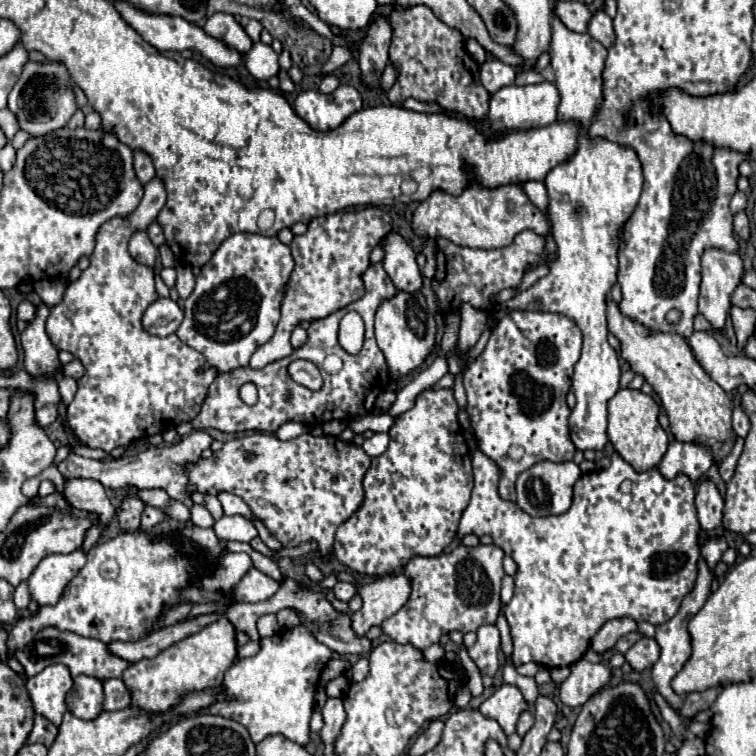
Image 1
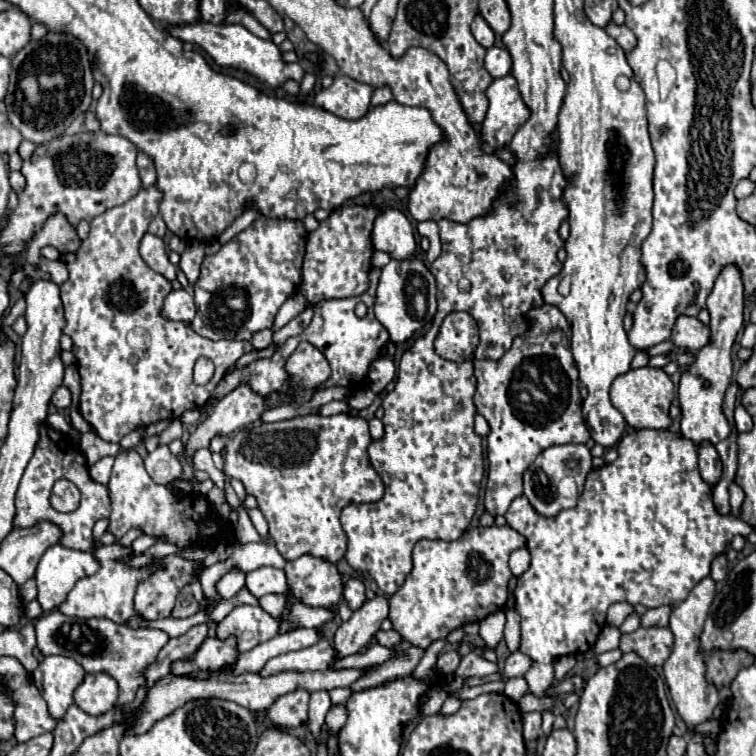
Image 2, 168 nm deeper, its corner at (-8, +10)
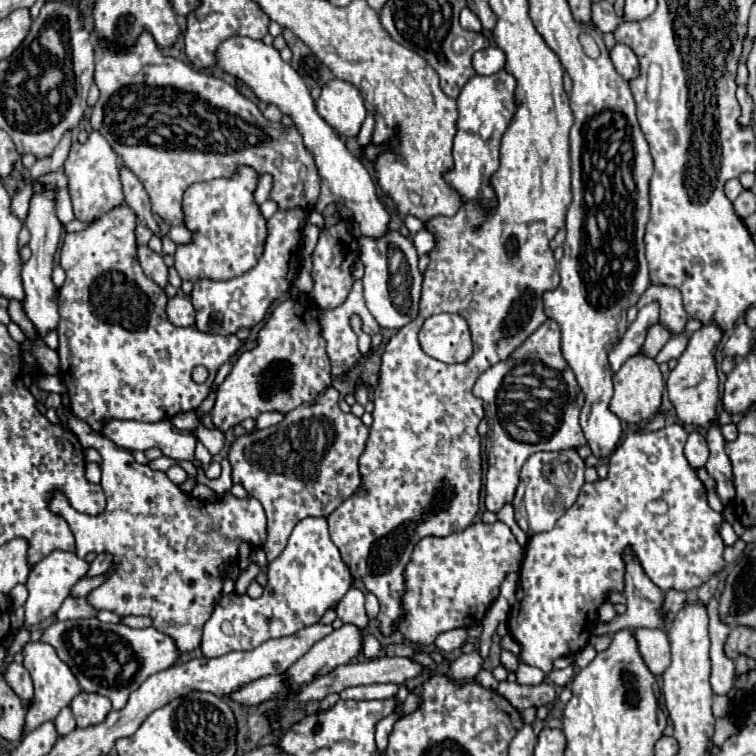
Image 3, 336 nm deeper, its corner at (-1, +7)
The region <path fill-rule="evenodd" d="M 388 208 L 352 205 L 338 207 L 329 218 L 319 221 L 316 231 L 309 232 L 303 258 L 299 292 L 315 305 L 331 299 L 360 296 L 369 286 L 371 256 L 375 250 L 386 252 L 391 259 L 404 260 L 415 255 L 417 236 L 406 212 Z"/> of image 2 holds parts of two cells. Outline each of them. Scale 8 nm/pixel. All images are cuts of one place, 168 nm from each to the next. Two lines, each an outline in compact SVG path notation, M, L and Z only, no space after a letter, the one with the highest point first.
M352 205L338 207L329 218L319 221L316 231L309 232L303 258L299 292L315 305L331 299L360 296L369 286L371 256L375 251L371 234L380 208Z
M394 205L381 208L373 224L371 240L375 250L386 252L391 259L404 260L415 255L417 236L408 214L394 208Z

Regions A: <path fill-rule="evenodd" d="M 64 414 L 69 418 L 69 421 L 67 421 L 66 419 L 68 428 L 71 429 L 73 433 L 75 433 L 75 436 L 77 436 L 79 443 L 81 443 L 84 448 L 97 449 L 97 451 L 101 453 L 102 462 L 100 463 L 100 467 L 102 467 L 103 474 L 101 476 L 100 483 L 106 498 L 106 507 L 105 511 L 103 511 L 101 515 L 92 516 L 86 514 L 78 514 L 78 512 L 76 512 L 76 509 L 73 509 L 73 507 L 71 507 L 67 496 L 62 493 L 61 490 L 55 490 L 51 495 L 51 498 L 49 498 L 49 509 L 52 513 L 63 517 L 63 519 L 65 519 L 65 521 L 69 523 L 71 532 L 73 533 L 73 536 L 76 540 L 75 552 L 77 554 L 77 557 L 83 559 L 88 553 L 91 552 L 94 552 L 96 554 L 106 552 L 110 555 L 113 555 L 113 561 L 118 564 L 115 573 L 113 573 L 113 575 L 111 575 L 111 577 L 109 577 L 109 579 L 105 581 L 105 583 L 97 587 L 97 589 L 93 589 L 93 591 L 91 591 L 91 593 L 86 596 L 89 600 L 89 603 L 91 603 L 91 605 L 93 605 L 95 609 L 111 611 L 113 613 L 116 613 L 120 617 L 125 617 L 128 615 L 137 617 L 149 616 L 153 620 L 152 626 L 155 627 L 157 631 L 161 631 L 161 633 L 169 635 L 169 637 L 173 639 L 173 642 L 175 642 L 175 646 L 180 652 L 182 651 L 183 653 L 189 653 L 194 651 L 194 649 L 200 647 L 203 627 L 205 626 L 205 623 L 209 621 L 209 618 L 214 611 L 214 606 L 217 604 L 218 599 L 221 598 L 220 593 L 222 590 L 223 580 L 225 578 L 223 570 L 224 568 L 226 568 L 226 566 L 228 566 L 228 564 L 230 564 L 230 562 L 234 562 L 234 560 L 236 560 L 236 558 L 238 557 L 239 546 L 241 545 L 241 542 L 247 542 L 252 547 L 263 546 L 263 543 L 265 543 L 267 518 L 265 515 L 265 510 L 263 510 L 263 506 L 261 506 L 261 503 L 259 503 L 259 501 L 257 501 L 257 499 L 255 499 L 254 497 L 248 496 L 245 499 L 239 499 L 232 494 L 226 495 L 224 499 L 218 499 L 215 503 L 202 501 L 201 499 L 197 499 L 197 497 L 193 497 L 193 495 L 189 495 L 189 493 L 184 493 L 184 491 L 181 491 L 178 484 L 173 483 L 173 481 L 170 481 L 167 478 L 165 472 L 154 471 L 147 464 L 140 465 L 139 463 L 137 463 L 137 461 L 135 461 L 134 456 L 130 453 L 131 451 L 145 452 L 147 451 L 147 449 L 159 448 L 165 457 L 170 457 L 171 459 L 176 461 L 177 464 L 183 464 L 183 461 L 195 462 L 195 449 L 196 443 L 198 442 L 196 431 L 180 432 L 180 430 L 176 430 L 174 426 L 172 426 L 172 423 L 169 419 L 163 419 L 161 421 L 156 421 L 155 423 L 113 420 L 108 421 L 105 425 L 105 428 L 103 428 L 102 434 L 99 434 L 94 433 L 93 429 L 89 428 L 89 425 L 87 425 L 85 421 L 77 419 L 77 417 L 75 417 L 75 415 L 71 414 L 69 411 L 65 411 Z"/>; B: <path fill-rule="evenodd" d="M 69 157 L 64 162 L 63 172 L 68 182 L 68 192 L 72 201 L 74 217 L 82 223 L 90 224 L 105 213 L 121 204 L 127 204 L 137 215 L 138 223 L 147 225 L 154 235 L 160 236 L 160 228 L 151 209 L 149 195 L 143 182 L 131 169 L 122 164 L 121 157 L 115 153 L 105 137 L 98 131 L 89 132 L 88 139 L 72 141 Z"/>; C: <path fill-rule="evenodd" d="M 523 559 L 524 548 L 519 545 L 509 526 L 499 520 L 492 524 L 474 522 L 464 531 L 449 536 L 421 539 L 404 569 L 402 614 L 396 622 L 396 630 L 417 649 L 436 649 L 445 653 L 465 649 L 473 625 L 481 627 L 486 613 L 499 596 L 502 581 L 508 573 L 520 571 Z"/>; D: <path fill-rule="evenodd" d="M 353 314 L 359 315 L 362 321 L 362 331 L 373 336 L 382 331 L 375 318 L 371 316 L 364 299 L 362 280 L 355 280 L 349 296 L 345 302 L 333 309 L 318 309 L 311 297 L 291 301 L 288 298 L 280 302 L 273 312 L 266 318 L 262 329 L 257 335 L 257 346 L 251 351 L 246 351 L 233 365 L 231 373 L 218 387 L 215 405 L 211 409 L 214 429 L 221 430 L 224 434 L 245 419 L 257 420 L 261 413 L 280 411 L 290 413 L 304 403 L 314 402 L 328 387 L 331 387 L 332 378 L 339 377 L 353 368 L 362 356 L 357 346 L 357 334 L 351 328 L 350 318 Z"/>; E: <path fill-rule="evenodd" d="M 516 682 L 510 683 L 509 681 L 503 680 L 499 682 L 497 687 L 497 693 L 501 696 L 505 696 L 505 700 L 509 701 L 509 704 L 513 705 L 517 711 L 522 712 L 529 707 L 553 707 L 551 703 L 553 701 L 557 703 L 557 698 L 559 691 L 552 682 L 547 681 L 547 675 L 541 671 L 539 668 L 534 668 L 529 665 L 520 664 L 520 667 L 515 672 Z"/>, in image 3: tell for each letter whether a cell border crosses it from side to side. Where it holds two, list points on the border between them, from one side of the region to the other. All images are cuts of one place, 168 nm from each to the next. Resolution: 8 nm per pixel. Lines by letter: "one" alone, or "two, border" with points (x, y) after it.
A: two, border (102, 435), (116, 444), (129, 452)
B: two, border (122, 164), (119, 167), (119, 177), (124, 203)
C: two, border (469, 631), (463, 627), (445, 630), (434, 639), (433, 648)
D: two, border (320, 309), (316, 318), (317, 331), (325, 342), (325, 351), (328, 356), (332, 377)
E: two, border (546, 681), (544, 680), (533, 685), (515, 682)

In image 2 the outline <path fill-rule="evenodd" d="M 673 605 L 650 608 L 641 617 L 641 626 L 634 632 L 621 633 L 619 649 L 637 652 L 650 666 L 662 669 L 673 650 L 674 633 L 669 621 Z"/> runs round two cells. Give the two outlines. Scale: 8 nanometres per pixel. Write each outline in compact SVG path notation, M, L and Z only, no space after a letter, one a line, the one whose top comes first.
M662 605L659 608L650 608L641 617L642 627L669 627L673 605Z
M642 627L634 632L621 633L619 649L623 653L637 652L650 666L662 669L672 653L674 633L670 627Z

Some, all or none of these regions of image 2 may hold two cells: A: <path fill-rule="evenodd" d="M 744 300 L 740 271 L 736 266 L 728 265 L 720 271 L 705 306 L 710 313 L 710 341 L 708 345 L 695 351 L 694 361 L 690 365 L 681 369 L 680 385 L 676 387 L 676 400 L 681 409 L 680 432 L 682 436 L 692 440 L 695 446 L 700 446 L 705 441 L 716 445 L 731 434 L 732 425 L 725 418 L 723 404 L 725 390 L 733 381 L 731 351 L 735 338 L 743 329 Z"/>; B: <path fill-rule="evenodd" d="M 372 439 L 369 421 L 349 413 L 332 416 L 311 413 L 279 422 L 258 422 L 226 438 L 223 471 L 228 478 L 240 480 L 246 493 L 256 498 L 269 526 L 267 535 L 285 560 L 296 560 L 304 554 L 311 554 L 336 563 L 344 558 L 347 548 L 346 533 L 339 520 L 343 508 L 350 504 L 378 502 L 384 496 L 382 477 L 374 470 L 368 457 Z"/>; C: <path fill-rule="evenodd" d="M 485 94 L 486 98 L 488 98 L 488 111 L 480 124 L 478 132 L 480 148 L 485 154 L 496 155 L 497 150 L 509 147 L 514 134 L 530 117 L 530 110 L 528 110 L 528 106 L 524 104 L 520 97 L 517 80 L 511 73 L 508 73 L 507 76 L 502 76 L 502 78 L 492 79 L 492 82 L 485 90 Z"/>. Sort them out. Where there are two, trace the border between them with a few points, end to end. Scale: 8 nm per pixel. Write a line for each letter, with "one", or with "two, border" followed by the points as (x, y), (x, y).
A: one
B: one
C: one

